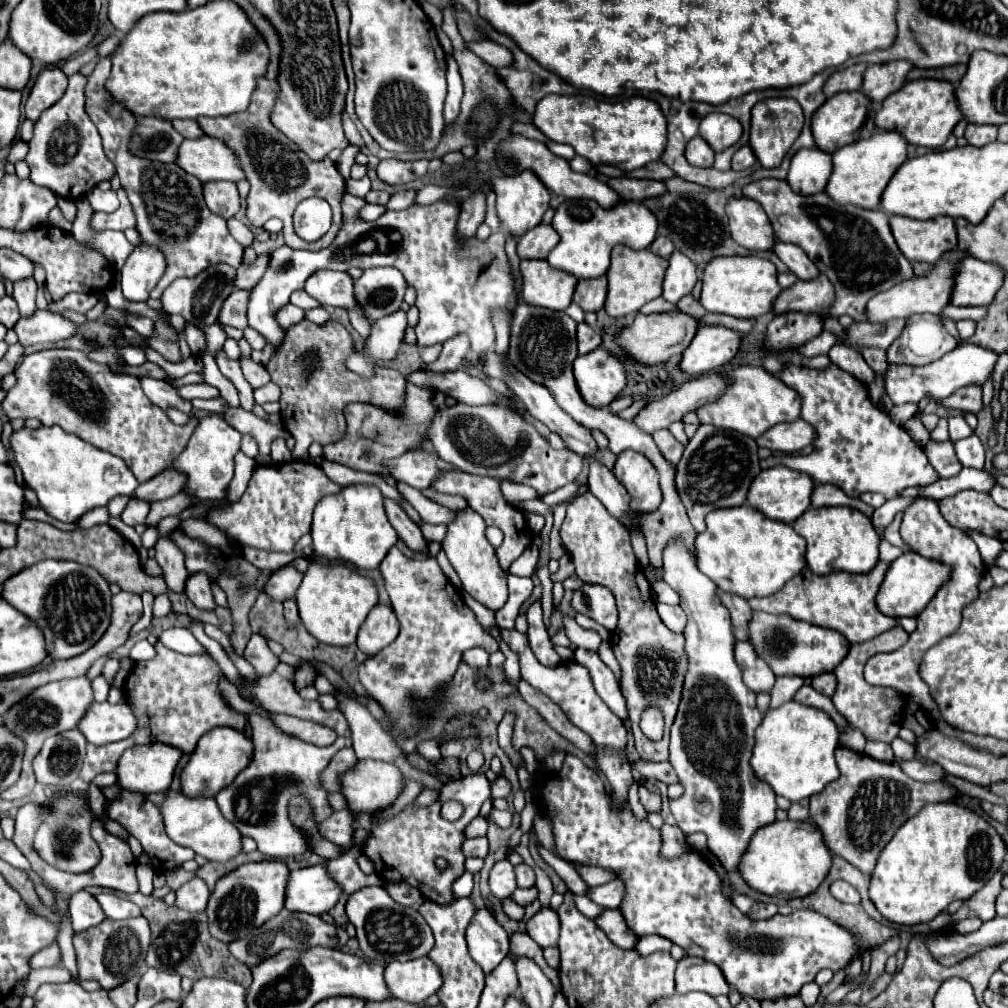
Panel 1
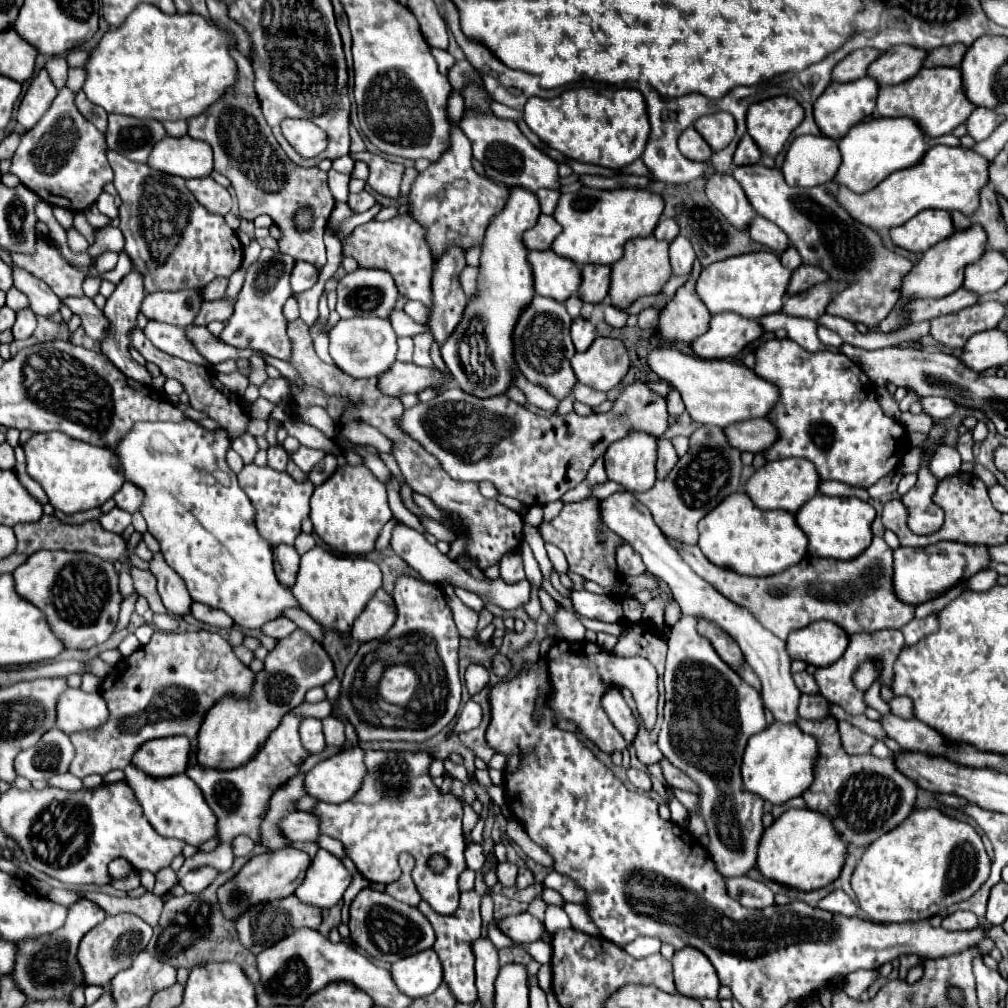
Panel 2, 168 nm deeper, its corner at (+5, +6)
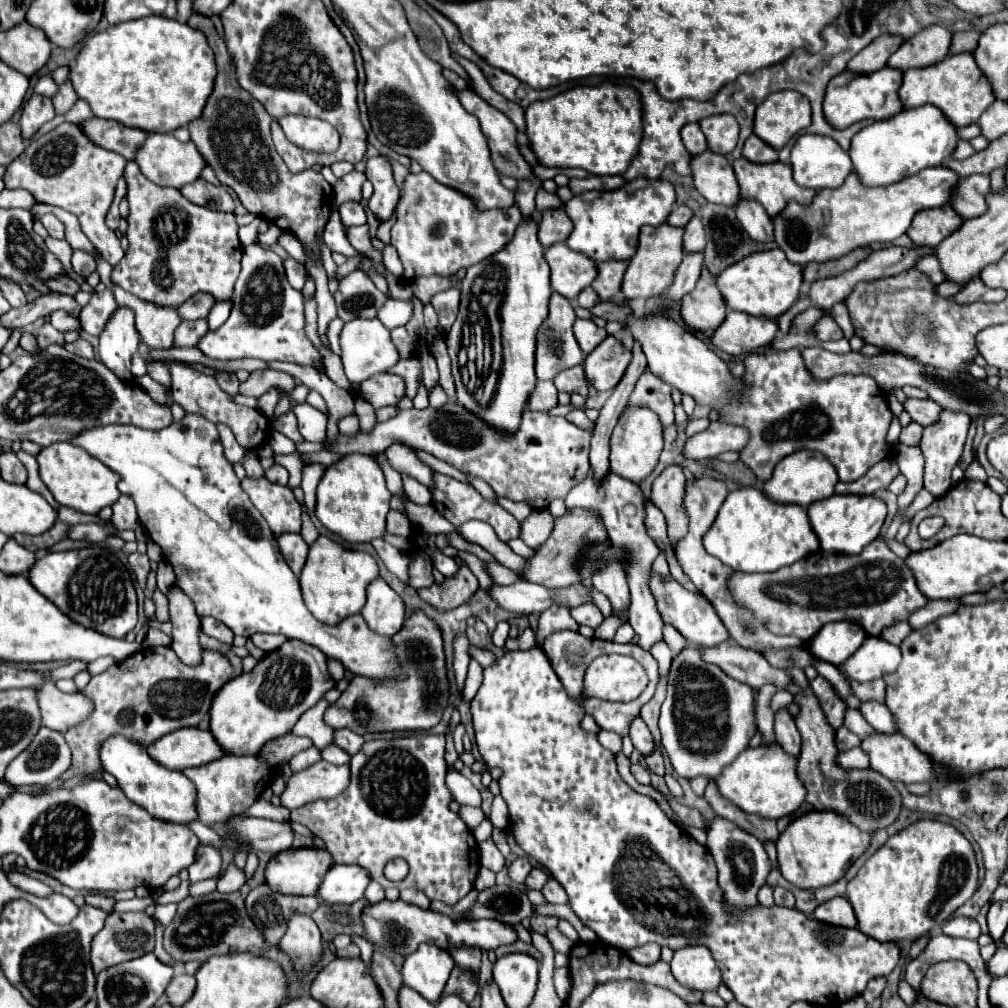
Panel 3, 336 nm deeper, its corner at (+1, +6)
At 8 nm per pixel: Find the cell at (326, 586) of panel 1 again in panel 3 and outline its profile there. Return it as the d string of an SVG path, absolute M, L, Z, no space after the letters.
M319 537L309 549L307 563L299 577L301 593L307 609L323 623L337 625L339 621L359 613L365 605L365 589L379 577L377 561L363 551L349 551L329 537Z

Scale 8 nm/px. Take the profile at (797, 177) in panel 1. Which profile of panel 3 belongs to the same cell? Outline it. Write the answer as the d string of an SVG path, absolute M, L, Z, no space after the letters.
M801 135L793 149L791 149L791 167L793 167L793 179L801 187L811 189L825 189L825 187L839 187L843 185L843 179L853 171L849 155L831 139L823 135Z

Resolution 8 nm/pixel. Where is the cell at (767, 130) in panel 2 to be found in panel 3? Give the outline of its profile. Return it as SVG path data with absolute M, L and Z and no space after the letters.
M797 91L771 93L755 111L753 131L773 149L783 149L801 129L811 125L809 99Z

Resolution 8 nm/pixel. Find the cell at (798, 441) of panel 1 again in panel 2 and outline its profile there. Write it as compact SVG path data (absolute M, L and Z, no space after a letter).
M747 419L741 423L733 423L723 429L727 435L727 443L739 451L759 453L771 447L777 439L777 431L769 419Z

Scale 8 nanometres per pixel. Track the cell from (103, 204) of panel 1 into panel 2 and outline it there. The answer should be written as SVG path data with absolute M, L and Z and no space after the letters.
M101 193L96 205L103 215L107 215L107 217L111 217L111 219L117 217L117 207L115 207L113 195L109 195L109 193Z

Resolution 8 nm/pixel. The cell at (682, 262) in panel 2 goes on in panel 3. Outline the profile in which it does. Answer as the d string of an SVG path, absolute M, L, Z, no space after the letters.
M691 219L685 227L685 235L683 235L683 249L685 251L703 251L705 247L705 231L703 225L699 223L699 219Z

